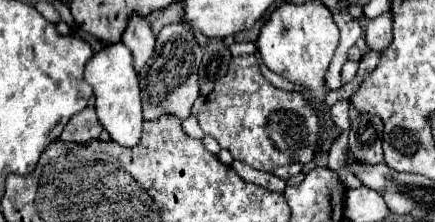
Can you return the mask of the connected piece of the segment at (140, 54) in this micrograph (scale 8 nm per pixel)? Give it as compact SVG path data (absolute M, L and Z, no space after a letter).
M130 16L128 28L122 34L122 42L130 48L132 58L134 58L134 70L140 72L142 66L150 60L152 50L154 50L154 34L150 30L150 24L146 18L136 18Z

